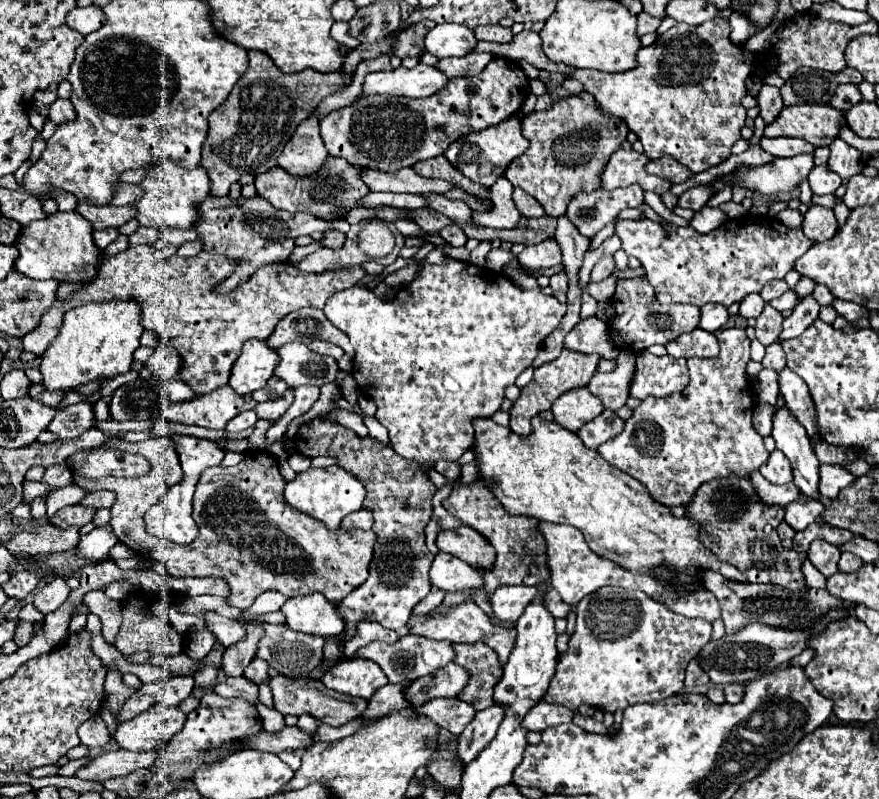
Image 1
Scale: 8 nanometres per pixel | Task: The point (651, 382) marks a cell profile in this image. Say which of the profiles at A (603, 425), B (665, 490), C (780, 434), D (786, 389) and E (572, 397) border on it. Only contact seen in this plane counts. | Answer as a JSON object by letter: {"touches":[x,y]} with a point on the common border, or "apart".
{"A":"apart","B":{"touches":[672,392]},"C":"apart","D":"apart","E":"apart"}

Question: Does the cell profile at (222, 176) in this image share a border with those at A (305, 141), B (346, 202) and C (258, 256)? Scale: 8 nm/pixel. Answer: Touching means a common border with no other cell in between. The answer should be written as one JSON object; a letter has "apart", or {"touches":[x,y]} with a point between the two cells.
{"A":{"touches":[291,136]},"B":{"touches":[266,171]},"C":{"touches":[218,195]}}

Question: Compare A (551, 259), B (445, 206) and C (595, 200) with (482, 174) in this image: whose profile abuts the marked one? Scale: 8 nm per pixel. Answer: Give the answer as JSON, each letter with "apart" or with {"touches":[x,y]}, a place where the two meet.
{"A":"apart","B":"apart","C":"apart"}

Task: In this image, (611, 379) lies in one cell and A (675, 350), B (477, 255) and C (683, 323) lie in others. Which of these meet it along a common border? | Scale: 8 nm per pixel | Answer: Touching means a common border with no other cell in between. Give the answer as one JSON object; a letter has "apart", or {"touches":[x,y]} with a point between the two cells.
{"A":"apart","B":"apart","C":{"touches":[628,351]}}

